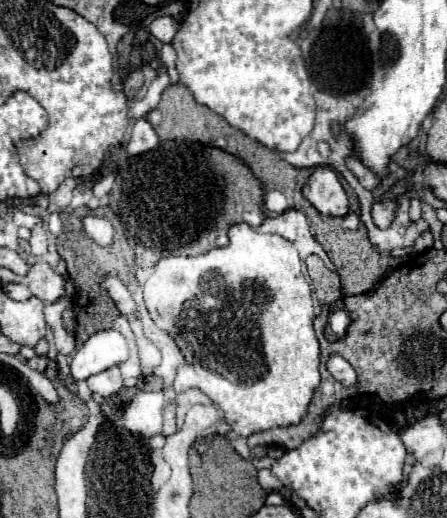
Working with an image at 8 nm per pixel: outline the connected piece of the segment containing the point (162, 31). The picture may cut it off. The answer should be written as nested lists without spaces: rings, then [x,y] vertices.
[[[160,16],[160,18],[156,18],[156,20],[150,24],[148,30],[150,30],[150,34],[152,34],[156,40],[168,44],[168,42],[174,38],[174,34],[178,32],[178,28],[180,28],[178,20],[174,20],[172,16]]]

